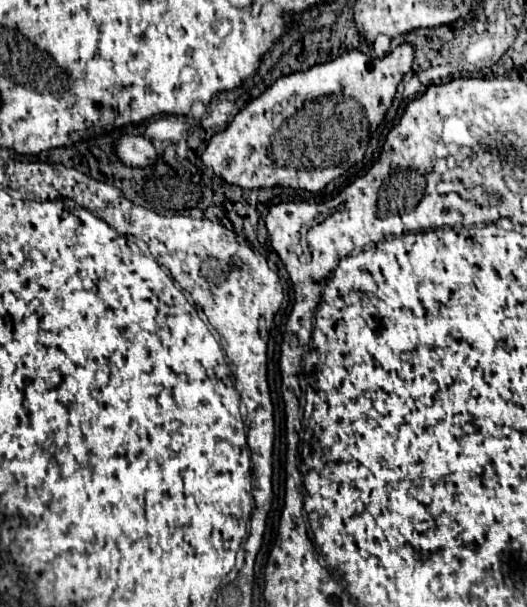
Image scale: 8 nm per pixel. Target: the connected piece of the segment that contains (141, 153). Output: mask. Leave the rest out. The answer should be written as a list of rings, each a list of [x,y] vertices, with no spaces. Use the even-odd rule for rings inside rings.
[[[121,135],[115,141],[115,155],[129,167],[149,167],[157,159],[151,141],[139,135]]]

